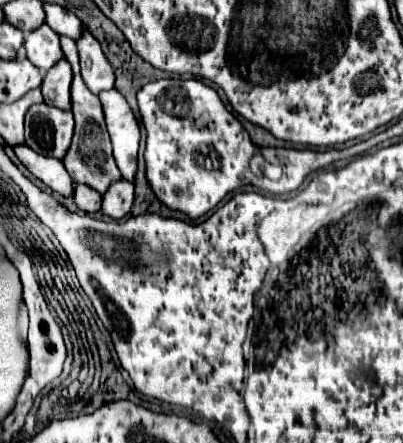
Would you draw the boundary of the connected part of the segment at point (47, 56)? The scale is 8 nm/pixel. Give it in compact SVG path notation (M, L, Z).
M41 25L35 33L25 33L25 51L27 59L43 73L63 59L59 35L49 25Z

